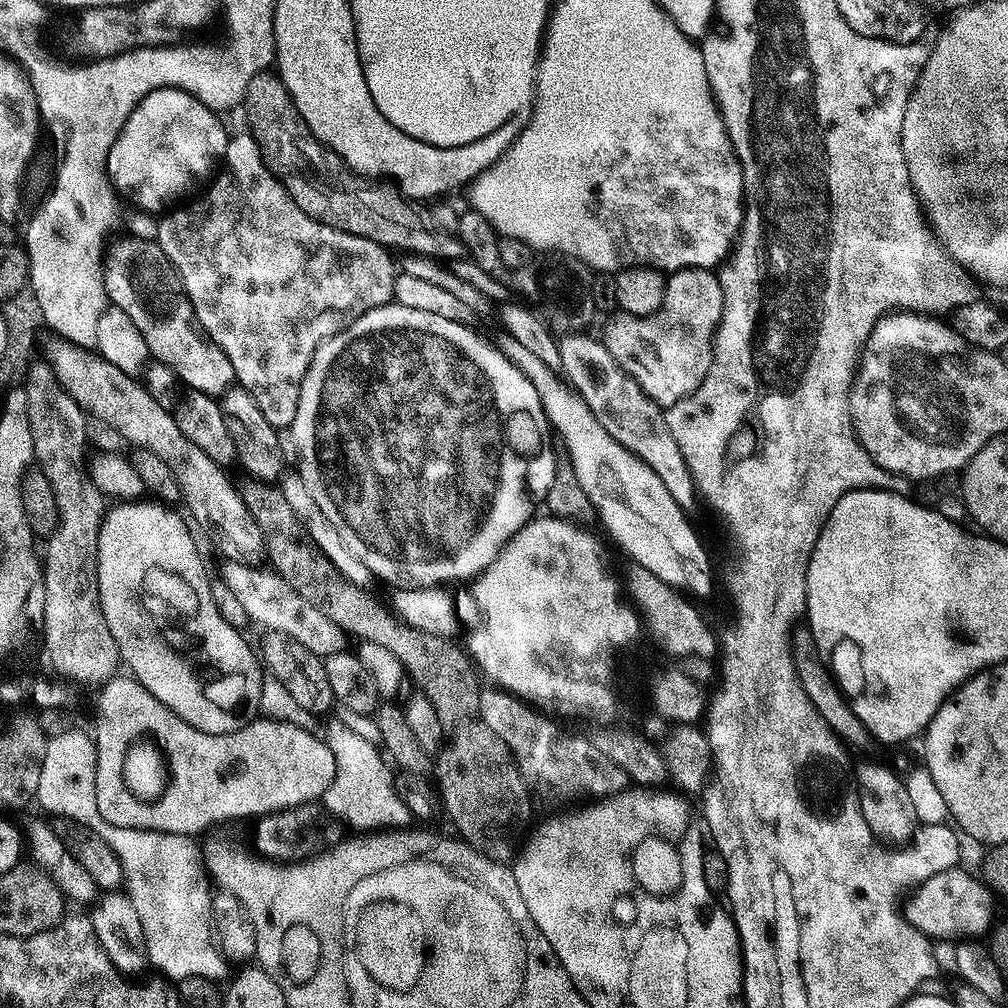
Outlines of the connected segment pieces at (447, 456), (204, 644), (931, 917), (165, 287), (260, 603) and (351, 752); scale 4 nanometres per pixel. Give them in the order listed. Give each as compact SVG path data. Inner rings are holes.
M395 302L383 304L362 314L337 336L319 344L300 387L298 414L294 414L290 435L296 443L302 482L306 482L318 510L330 518L330 526L338 530L348 549L368 567L373 577L396 584L392 586L430 588L443 585L443 580L471 581L479 576L503 551L512 536L533 519L532 500L543 501L554 482L558 455L552 449L553 437L538 392L518 366L514 366L493 343L488 341L487 344L474 329L456 320L442 318L442 314L410 310L410 306Z
M120 502L117 508L109 507L105 511L104 519L100 521L98 530L98 546L96 547L96 577L98 578L98 590L100 591L100 605L102 614L106 618L106 626L110 626L110 634L114 634L114 642L120 651L120 659L123 667L134 677L162 706L166 706L182 722L194 726L200 732L206 734L230 734L242 726L252 723L257 719L260 711L260 695L266 676L262 671L261 661L257 653L250 645L244 641L245 633L241 629L230 626L222 614L218 614L218 606L214 606L212 597L212 584L208 576L204 573L204 560L200 557L200 552L196 549L196 540L188 533L189 521L183 515L179 516L175 507L163 502L152 502L156 504L144 504L145 502Z
M957 866L934 874L923 881L920 888L912 897L907 897L903 905L902 914L910 921L922 935L939 940L960 940L963 936L980 936L992 924L992 899L990 891L983 879L963 872L963 867Z
M124 236L107 245L102 259L104 266L104 292L111 307L130 314L130 322L138 326L138 334L146 340L148 355L157 364L170 366L177 381L193 392L205 392L219 398L235 381L230 358L212 343L198 327L192 315L192 303L180 283L176 269L168 261L155 239L139 240Z
M224 560L221 565L219 579L230 588L238 602L242 602L253 625L261 624L261 629L286 634L321 658L333 656L349 647L346 633L334 626L322 610L314 610L314 606L310 606L310 602L306 602L306 598L302 598L302 594L298 594L298 590L294 590L294 586L290 586L290 582L283 580L277 572L263 572L263 567L249 566L238 560Z
M335 718L329 720L324 732L322 728L322 738L330 746L336 773L322 797L325 808L341 821L346 820L352 830L395 830L405 827L409 823L410 813L396 793L396 784L384 765L386 760L381 749L350 730L345 723Z

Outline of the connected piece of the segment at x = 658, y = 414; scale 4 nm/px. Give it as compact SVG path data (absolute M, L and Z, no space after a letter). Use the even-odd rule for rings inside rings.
M569 334L559 341L560 357L563 364L560 370L563 377L586 402L599 425L624 449L630 450L658 474L658 478L665 483L666 490L678 502L680 508L691 509L690 506L693 504L694 498L696 499L695 480L689 474L689 468L682 458L678 444L674 441L674 436L670 434L669 424L664 416L665 411L659 404L654 403L625 371L621 370L621 367L614 361L613 355L606 350L601 339L597 337L594 339L588 335L590 334Z

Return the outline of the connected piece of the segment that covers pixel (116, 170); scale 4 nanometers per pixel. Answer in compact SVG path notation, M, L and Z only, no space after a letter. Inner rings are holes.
M180 88L154 90L138 102L113 142L107 175L117 189L132 191L132 200L138 207L163 213L179 205L183 201L180 199L190 195L204 179L207 181L213 175L212 167L221 163L230 132L220 120L223 119L217 113L189 92Z

